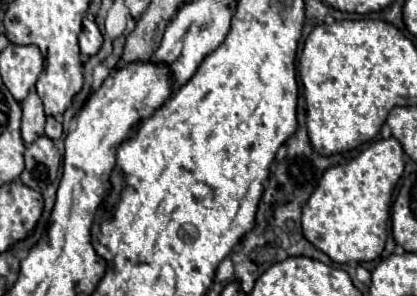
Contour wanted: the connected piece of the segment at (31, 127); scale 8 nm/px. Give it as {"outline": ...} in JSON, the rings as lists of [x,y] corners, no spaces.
{"outline":[[[36,89],[28,93],[28,97],[22,101],[22,139],[26,145],[34,143],[38,137],[44,135],[44,107],[40,97],[36,95]]]}

